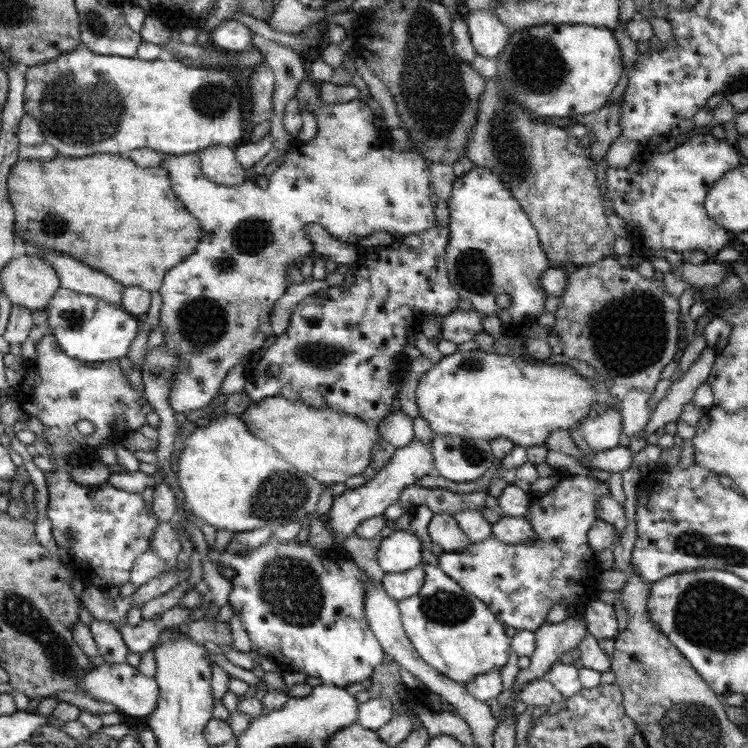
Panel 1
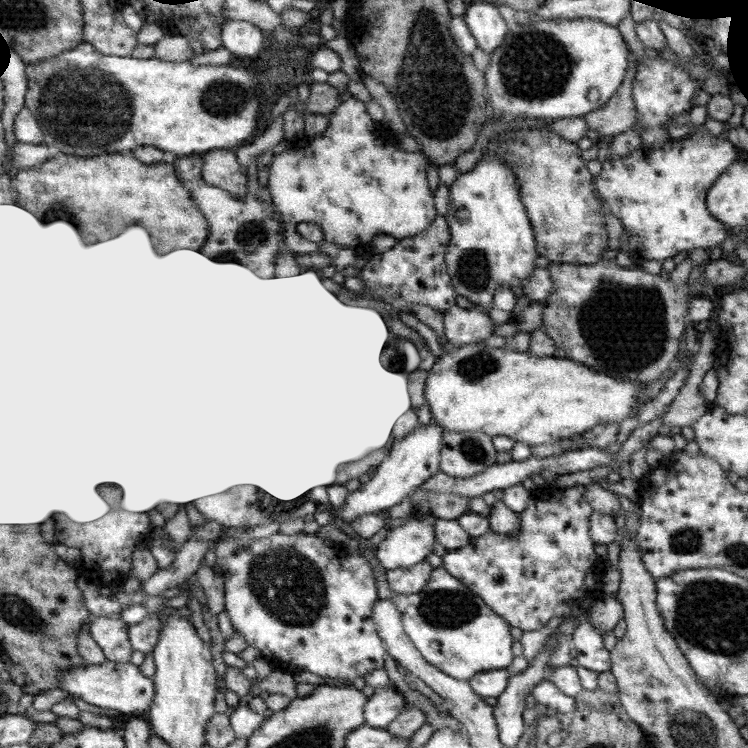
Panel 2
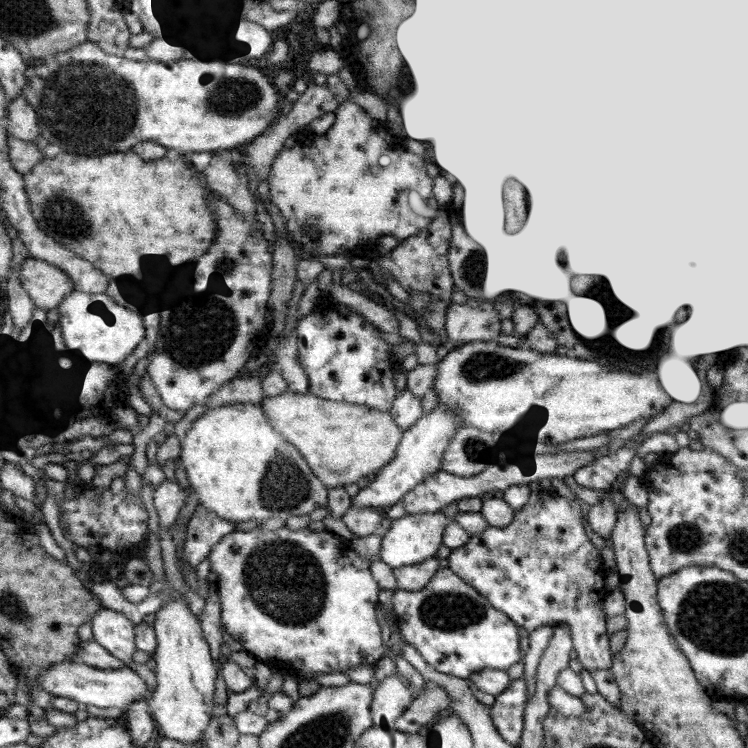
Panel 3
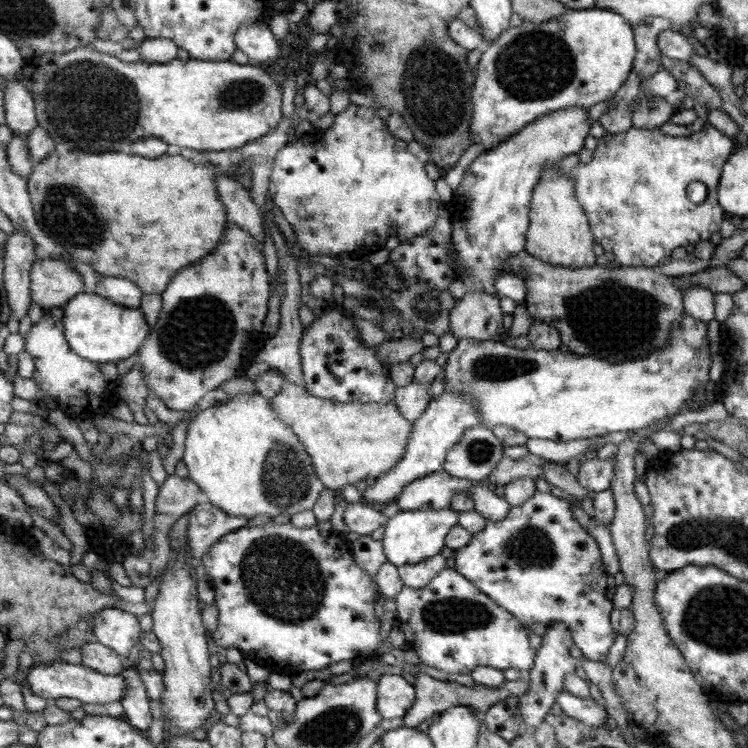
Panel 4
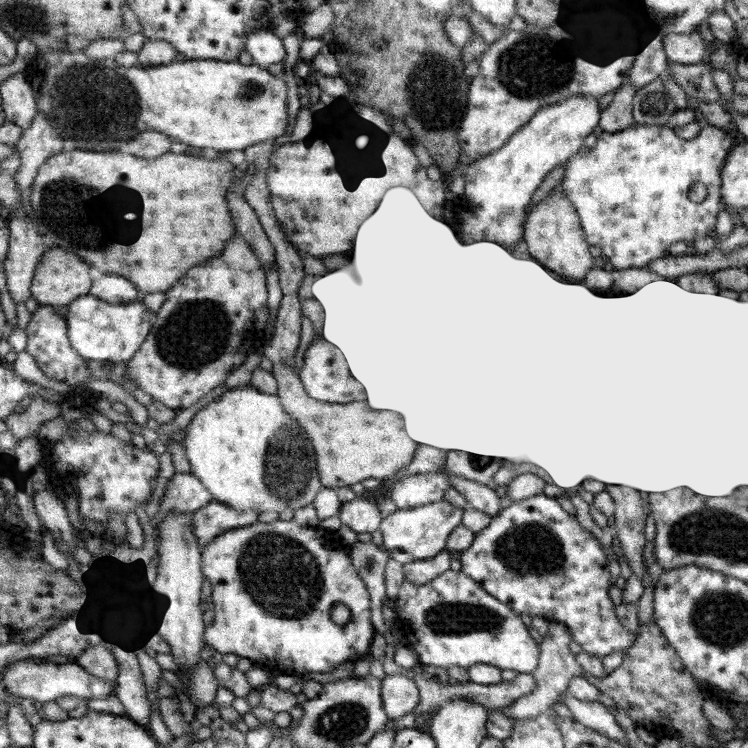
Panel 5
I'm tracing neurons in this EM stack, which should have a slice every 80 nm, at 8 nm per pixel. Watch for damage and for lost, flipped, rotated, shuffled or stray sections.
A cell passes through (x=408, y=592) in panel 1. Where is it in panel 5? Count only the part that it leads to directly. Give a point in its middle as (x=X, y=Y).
(x=424, y=572)

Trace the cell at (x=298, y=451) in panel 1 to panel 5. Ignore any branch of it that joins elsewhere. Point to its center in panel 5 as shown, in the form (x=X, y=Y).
(x=372, y=439)

